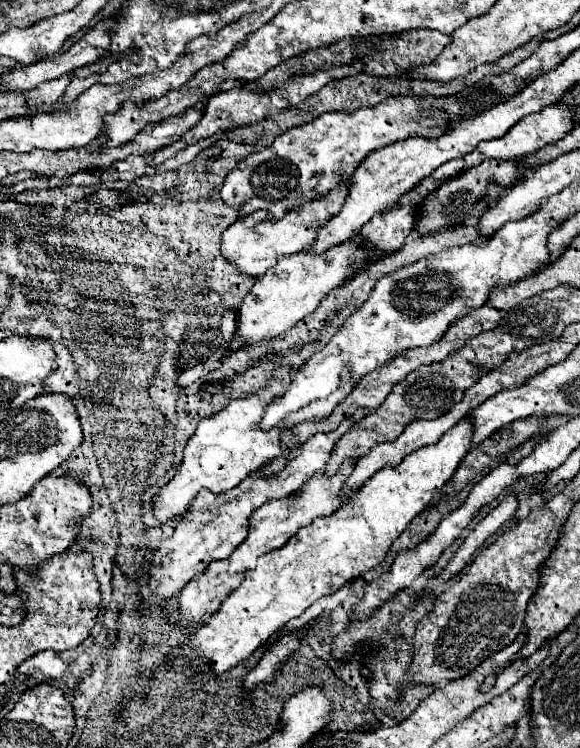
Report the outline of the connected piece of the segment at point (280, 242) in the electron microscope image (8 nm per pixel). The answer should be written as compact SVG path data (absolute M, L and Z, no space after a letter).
M341 174L339 186L329 190L325 196L319 196L317 200L309 200L297 206L295 210L289 210L281 220L267 222L267 214L263 214L263 210L257 210L247 218L239 218L233 226L229 226L223 232L221 254L231 262L235 262L241 272L249 276L263 276L271 266L275 266L279 256L307 250L307 246L315 242L315 234L319 232L319 226L323 226L323 222L327 222L331 214L339 214L343 206L343 198L347 198L347 182L351 182L351 176Z

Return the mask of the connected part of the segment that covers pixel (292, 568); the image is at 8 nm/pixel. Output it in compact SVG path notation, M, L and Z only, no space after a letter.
M463 418L437 444L407 454L399 466L379 470L347 506L329 516L329 524L325 518L317 518L309 528L299 528L283 548L259 556L257 568L245 574L241 586L221 602L219 612L193 632L191 642L211 660L213 670L225 670L225 664L239 664L249 658L275 634L275 624L283 628L319 598L337 592L343 584L381 564L409 522L443 494L459 462L471 450L471 434L473 424Z

